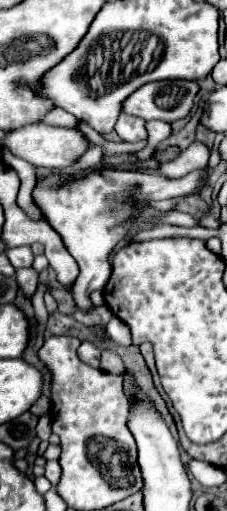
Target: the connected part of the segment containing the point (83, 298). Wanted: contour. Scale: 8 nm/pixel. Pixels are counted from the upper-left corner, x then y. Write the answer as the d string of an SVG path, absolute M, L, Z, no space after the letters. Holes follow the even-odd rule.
M101 168L93 170L83 178L71 180L65 174L61 174L37 182L33 190L33 200L43 210L47 222L61 234L65 248L79 264L79 276L71 286L71 294L79 310L91 310L93 302L89 294L95 290L103 290L103 286L107 284L111 276L111 264L107 262L107 258L115 248L115 244L127 236L129 220L139 214L139 206L135 208L135 204L147 204L151 198L163 200L163 198L179 198L193 194L195 190L205 186L209 174L211 168L201 168L179 180L169 180L153 172L125 172L125 170ZM61 180L67 182L61 188L57 188Z

